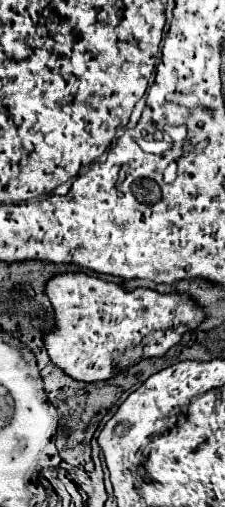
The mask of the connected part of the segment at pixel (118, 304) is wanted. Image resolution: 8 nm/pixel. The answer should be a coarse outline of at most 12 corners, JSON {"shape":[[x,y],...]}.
{"shape":[[45,281],[65,375],[105,381],[205,319],[187,293]]}

